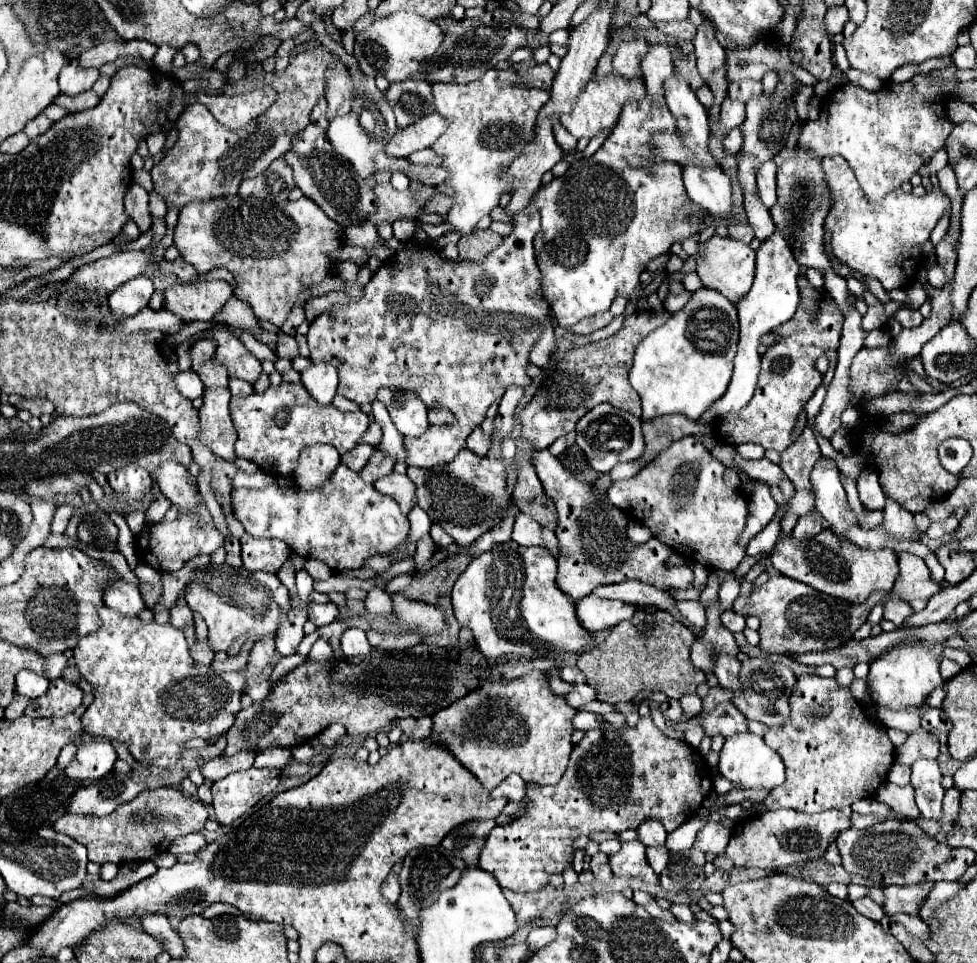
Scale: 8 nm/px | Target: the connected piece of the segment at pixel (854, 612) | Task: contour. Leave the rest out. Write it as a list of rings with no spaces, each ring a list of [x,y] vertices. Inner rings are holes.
[[[784,575],[770,577],[764,585],[756,587],[748,597],[738,597],[734,601],[734,611],[748,617],[756,615],[760,619],[760,649],[766,653],[806,653],[806,651],[826,651],[836,649],[852,639],[856,629],[860,629],[872,607],[888,597],[892,591],[876,591],[862,605],[854,605],[844,599],[820,593],[806,583],[792,581]]]

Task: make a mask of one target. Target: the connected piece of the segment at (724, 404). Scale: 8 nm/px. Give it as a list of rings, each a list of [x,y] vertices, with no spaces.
[[[780,231],[772,235],[772,239],[766,239],[760,249],[756,251],[756,279],[748,295],[736,305],[738,317],[740,317],[740,343],[738,343],[738,353],[734,359],[734,375],[730,381],[728,391],[724,393],[724,399],[716,401],[710,411],[718,415],[728,415],[740,411],[754,395],[756,389],[756,379],[760,373],[760,339],[766,333],[772,333],[780,325],[792,319],[796,313],[796,307],[800,303],[800,289],[796,285],[798,281],[798,269],[800,265],[796,259],[792,259],[792,251],[788,251],[788,243],[784,243],[784,237]]]

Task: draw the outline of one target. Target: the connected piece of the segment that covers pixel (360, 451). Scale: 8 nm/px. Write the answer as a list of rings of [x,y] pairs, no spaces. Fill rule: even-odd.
[[[360,445],[360,447],[352,449],[350,453],[342,455],[342,463],[352,471],[360,471],[368,463],[373,451],[374,447],[372,445]]]

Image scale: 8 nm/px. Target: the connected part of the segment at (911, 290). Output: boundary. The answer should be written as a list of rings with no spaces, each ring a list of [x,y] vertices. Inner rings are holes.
[[[914,283],[912,287],[908,287],[906,293],[910,297],[910,307],[914,307],[914,309],[918,309],[926,301],[926,293],[924,293],[924,289],[922,289],[920,283]]]

